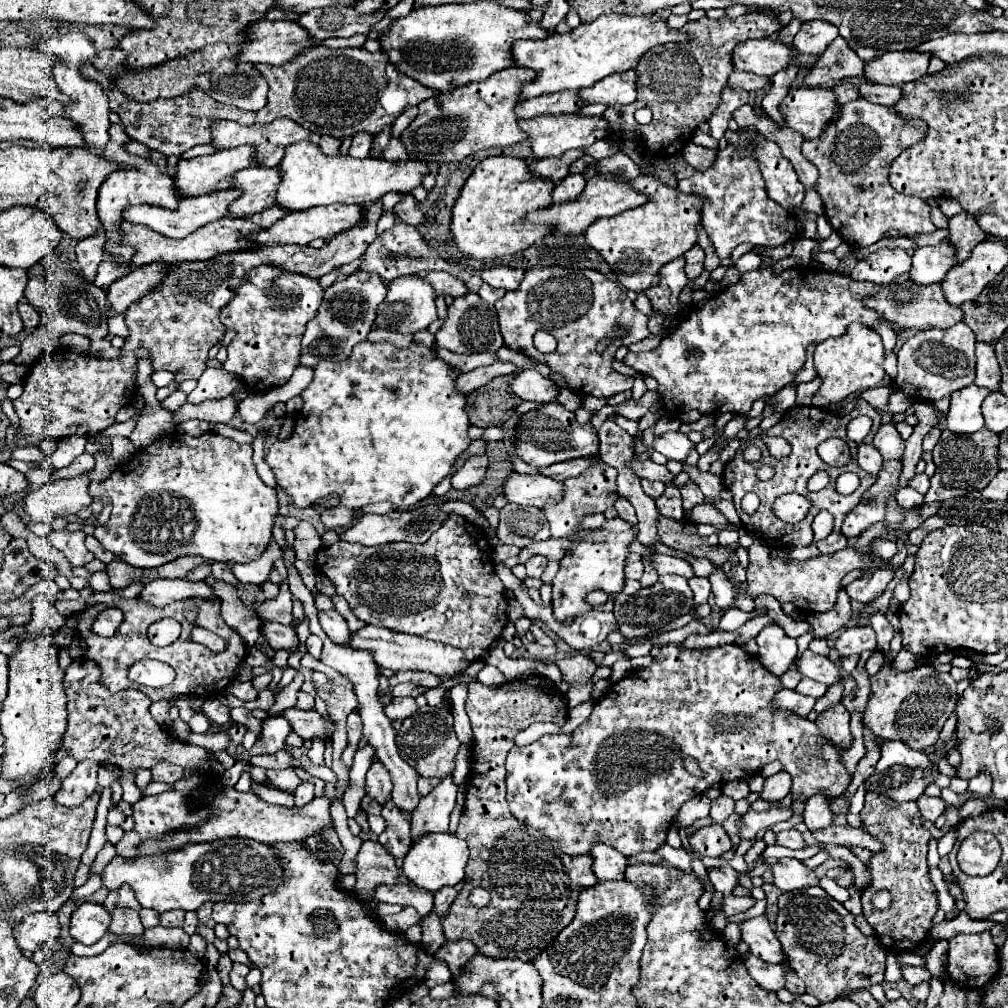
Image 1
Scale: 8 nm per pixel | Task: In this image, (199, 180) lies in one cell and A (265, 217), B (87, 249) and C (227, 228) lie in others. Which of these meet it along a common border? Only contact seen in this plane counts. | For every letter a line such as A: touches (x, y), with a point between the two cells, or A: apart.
A: apart
B: apart
C: apart

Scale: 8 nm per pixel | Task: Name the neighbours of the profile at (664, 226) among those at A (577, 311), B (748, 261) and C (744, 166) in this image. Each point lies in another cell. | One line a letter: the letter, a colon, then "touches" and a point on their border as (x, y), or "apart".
A: touches (620, 285)
B: apart
C: touches (697, 197)

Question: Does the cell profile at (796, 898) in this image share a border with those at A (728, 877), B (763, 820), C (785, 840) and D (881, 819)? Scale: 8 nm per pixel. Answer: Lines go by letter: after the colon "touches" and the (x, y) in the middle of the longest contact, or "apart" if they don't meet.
A: apart
B: apart
C: apart
D: touches (881, 944)

